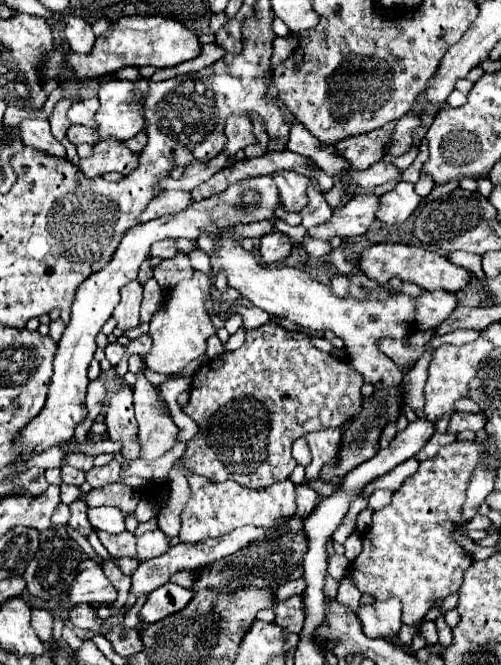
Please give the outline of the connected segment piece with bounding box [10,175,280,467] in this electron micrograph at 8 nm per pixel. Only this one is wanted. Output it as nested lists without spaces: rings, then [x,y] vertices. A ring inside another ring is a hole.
[[[262,175],[262,177],[252,177],[252,179],[244,179],[240,183],[230,185],[224,193],[204,199],[204,201],[196,201],[190,205],[188,211],[176,213],[176,215],[168,215],[168,217],[158,217],[154,221],[142,223],[132,227],[120,247],[116,249],[112,261],[98,273],[94,273],[92,277],[88,277],[88,281],[84,281],[78,291],[76,291],[76,301],[72,303],[72,317],[70,323],[66,325],[62,339],[58,341],[58,351],[54,355],[54,375],[50,381],[50,391],[48,391],[48,399],[46,405],[42,409],[40,415],[36,415],[28,427],[20,433],[20,437],[16,439],[16,445],[22,447],[22,455],[10,463],[10,467],[28,461],[30,457],[34,457],[36,453],[42,453],[44,449],[58,445],[62,441],[70,441],[74,437],[74,429],[76,425],[80,425],[86,415],[88,409],[84,405],[84,397],[86,397],[86,387],[88,387],[88,377],[86,377],[86,369],[94,357],[96,351],[96,335],[100,333],[102,325],[106,323],[106,319],[112,315],[114,307],[120,301],[120,289],[134,281],[138,275],[140,265],[150,257],[150,245],[154,245],[156,241],[162,239],[190,239],[196,241],[202,233],[208,235],[216,235],[214,229],[228,229],[234,227],[238,223],[252,223],[252,221],[262,221],[262,219],[272,219],[274,211],[278,207],[278,189],[272,181],[270,175]],[[244,189],[252,189],[256,193],[260,193],[260,205],[256,205],[256,209],[240,209],[240,197],[244,193]]]

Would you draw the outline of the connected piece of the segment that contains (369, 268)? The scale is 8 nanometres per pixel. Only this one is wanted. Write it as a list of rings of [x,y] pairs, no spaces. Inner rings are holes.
[[[378,243],[368,247],[360,259],[358,259],[358,269],[364,271],[364,275],[380,285],[386,285],[390,279],[398,277],[402,281],[414,283],[422,289],[444,289],[448,293],[456,293],[460,289],[464,289],[464,285],[468,283],[468,271],[464,267],[458,267],[454,263],[450,263],[446,257],[426,251],[422,247],[414,247],[414,245],[404,245],[404,243]]]

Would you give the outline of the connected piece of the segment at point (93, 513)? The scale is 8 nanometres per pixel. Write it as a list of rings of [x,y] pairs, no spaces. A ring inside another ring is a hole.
[[[90,507],[88,521],[92,523],[92,527],[106,531],[110,535],[118,535],[118,533],[126,531],[124,517],[122,517],[122,511],[118,507],[94,507],[94,509]]]

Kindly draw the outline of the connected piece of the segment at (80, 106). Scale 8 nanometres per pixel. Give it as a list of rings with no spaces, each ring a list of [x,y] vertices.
[[[94,97],[94,99],[84,99],[84,101],[80,101],[80,103],[76,103],[76,105],[70,107],[70,111],[68,111],[68,119],[70,119],[70,123],[86,125],[86,127],[96,129],[94,115],[96,115],[98,107],[100,107],[100,103],[98,103],[96,97]]]

